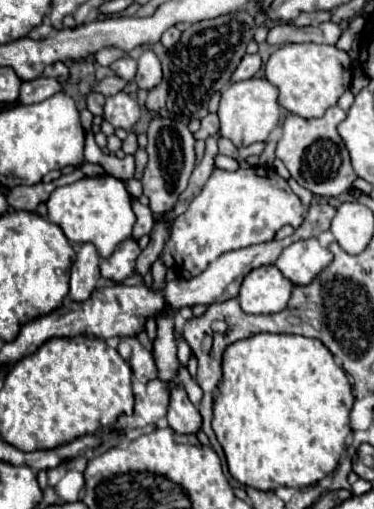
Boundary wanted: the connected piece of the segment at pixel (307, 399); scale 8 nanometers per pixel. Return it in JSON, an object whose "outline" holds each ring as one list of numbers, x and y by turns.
{"outline":[[258,333,254,337,248,337,246,341,236,341,234,345,230,345,230,349,226,349,224,353,224,363,222,363,222,385,218,385,220,395,214,399,214,419,212,419,212,427,214,433,226,453,228,459,228,469,230,475,248,487,254,487,258,491,276,491,278,487,294,487,294,489,302,489,308,485,314,485,318,481,322,481,324,477,332,475,338,469,338,463,342,459,342,453,346,449,346,439,350,435,350,419,348,413,352,409,354,403,354,395,352,395,352,387,350,381,344,373,342,367,336,365,334,355,330,353,330,349,318,341,318,339,310,339,310,337,302,337,302,335,272,335,272,333]]}

